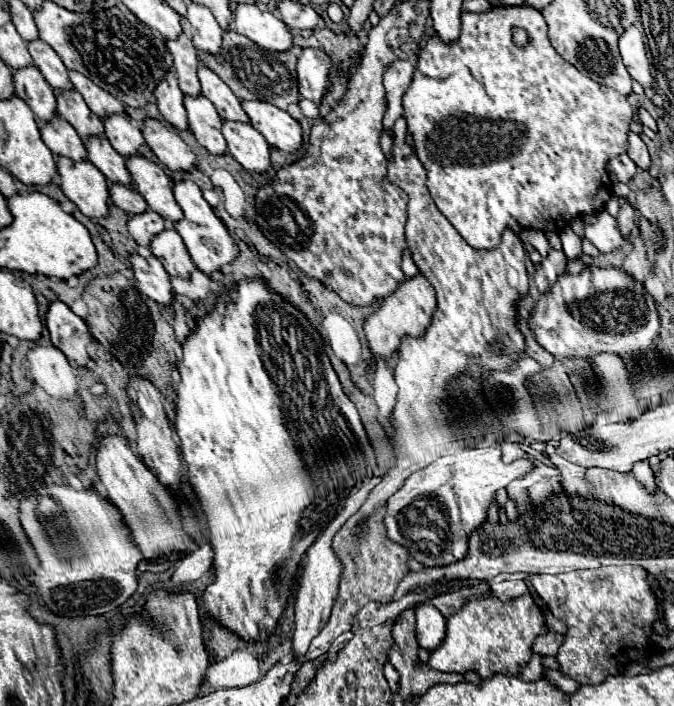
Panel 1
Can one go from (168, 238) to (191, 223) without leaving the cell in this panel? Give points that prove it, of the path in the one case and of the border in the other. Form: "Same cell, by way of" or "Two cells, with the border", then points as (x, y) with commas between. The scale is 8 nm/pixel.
Two cells, with the border (172, 224), (174, 230), (182, 237), (192, 257), (192, 262), (197, 266), (197, 269)

